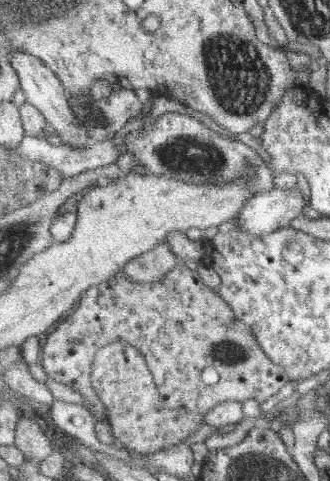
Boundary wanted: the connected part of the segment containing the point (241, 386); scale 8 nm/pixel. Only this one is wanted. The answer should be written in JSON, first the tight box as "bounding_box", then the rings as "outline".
{"bounding_box":[41,263,291,422],"outline":[[[178,263],[161,279],[148,284],[132,282],[121,271],[98,287],[88,290],[78,308],[74,309],[42,344],[41,362],[46,374],[78,391],[83,399],[82,405],[98,422],[107,420],[108,414],[88,381],[88,376],[92,376],[92,364],[96,364],[96,355],[100,354],[100,349],[116,341],[132,343],[146,355],[146,362],[155,380],[159,398],[170,410],[183,409],[198,412],[206,417],[212,408],[224,402],[244,404],[247,401],[256,401],[260,404],[276,396],[282,390],[282,386],[291,380],[288,372],[280,364],[276,364],[276,360],[272,360],[268,352],[264,352],[264,348],[260,347],[259,341],[256,340],[254,330],[239,320],[231,305],[217,290],[204,284],[197,269]]]}

